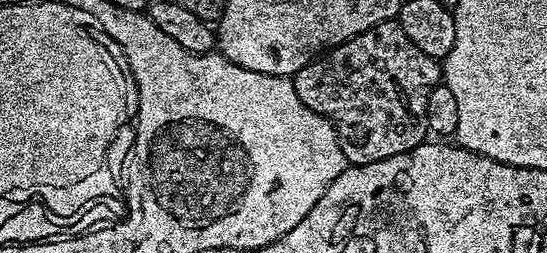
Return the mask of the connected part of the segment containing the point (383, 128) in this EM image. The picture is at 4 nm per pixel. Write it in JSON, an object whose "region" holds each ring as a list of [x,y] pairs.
{"region":[[[391,20],[376,24],[368,28],[368,32],[360,32],[355,38],[325,51],[293,74],[292,81],[296,96],[300,96],[300,100],[312,108],[312,112],[324,116],[332,123],[347,163],[363,166],[376,160],[388,160],[388,156],[400,156],[427,141],[428,96],[443,78],[444,70],[439,59],[420,52],[420,48],[408,40],[408,32],[404,32],[402,25]]]}

